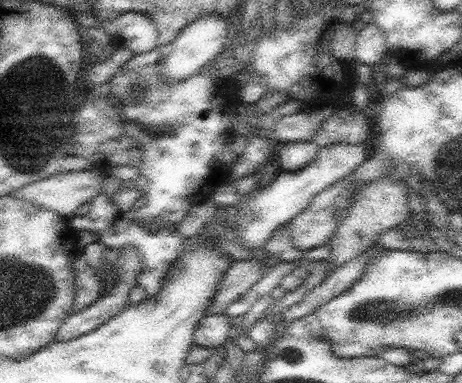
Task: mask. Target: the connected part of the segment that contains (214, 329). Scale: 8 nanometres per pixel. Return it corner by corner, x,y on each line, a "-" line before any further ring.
226,313
202,318
194,333
193,343
202,347
222,346
229,337
231,321
232,318

